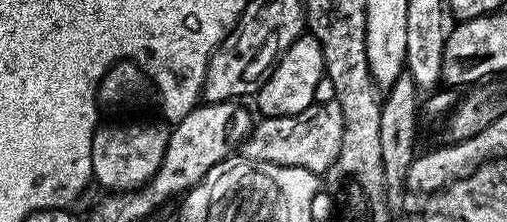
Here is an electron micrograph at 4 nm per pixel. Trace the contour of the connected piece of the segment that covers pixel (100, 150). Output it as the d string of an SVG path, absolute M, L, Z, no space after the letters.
M128 120L125 126L101 125L92 138L92 176L99 180L104 174L108 192L136 192L160 172L168 156L169 127L156 122Z

